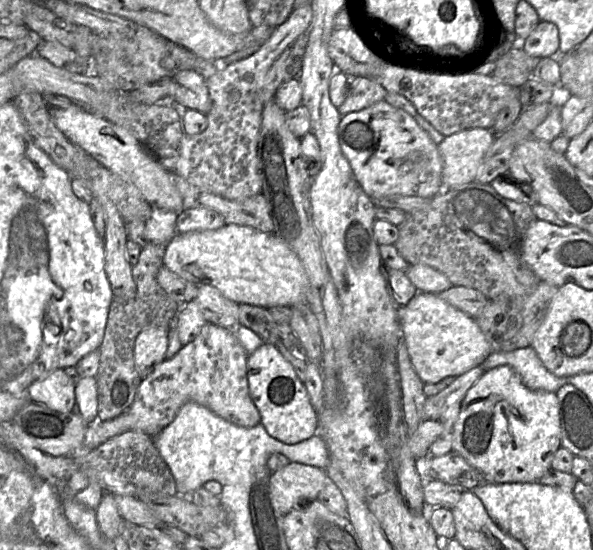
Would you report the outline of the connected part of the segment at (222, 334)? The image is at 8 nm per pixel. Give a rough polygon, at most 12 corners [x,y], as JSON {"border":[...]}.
{"border":[[206,323],[142,380],[132,430],[153,438],[190,401],[258,425],[248,354]]}

